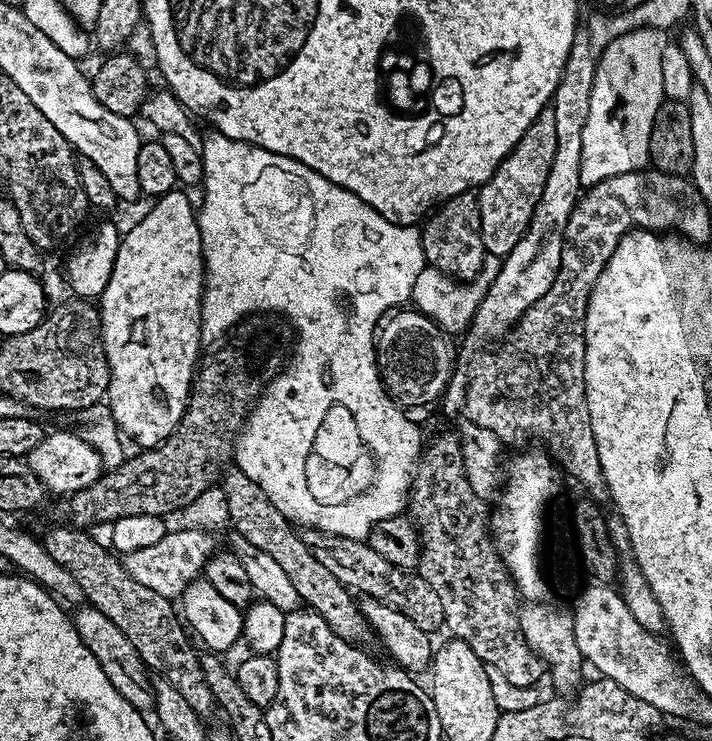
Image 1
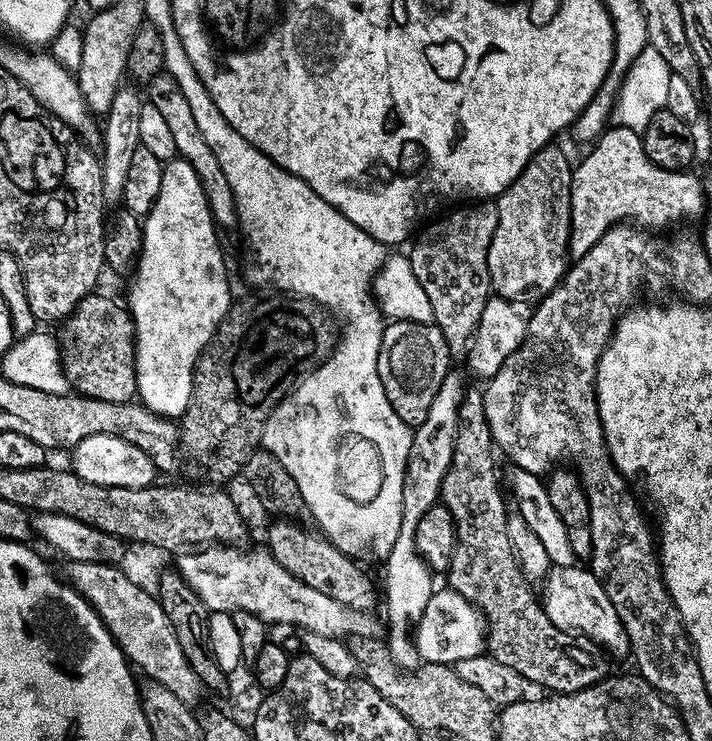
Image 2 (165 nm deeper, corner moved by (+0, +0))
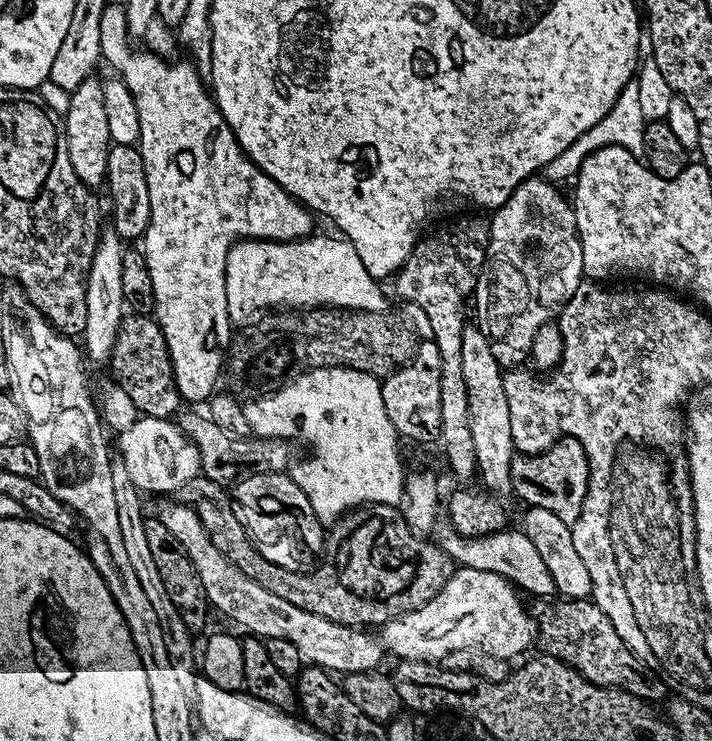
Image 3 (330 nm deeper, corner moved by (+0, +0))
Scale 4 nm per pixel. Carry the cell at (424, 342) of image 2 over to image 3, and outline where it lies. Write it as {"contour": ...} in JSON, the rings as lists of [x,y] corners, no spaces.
{"contour":[[[421,339],[416,345],[412,361],[401,366],[398,371],[383,377],[380,385],[380,403],[386,406],[386,414],[390,414],[390,422],[405,441],[417,440],[420,444],[432,444],[440,440],[440,431],[442,430],[442,354],[438,354],[435,340]]]}

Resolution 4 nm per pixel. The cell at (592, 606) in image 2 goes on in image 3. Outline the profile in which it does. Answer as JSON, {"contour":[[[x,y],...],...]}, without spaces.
{"contour":[[[450,526],[442,528],[439,529],[441,532],[440,537],[438,537],[440,548],[459,567],[486,570],[504,576],[507,580],[511,580],[513,585],[524,594],[529,592],[532,596],[548,596],[556,592],[554,582],[550,578],[550,570],[546,570],[546,562],[542,562],[542,554],[538,554],[534,542],[530,542],[530,538],[523,530],[516,530],[516,532],[505,530],[489,536],[465,540]]]}

